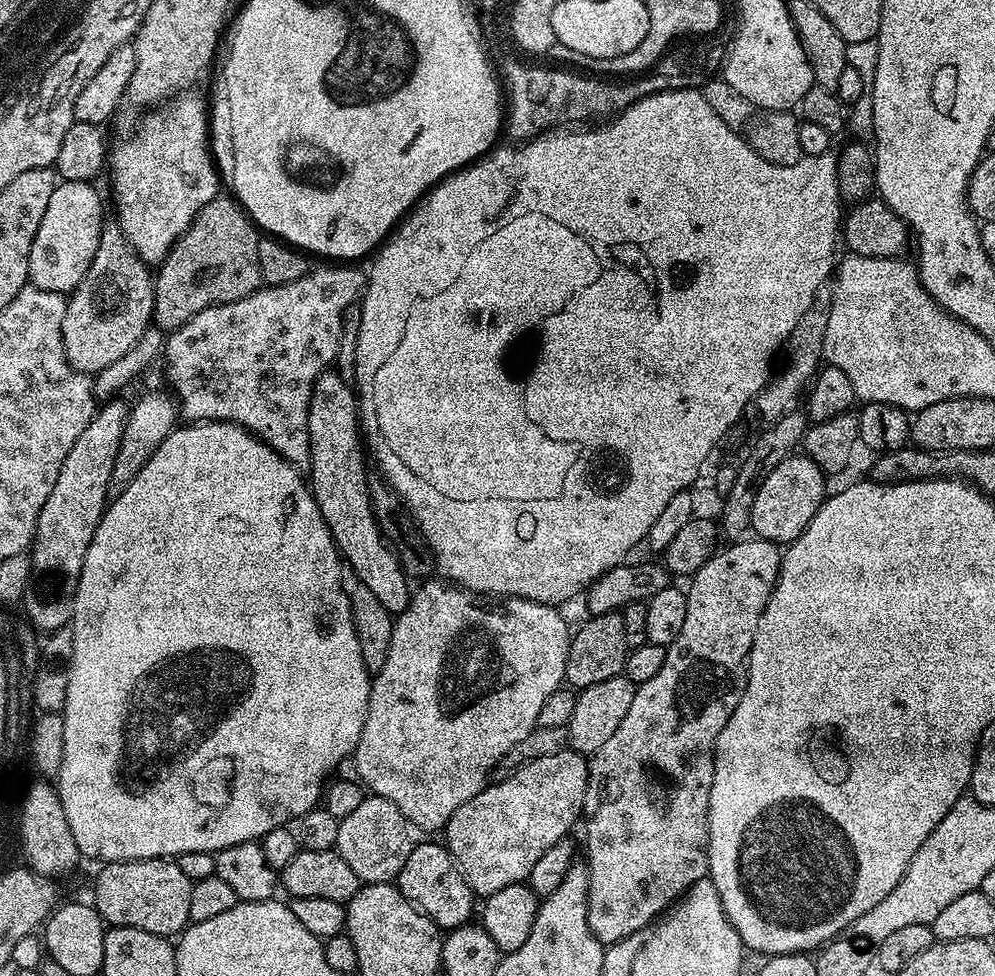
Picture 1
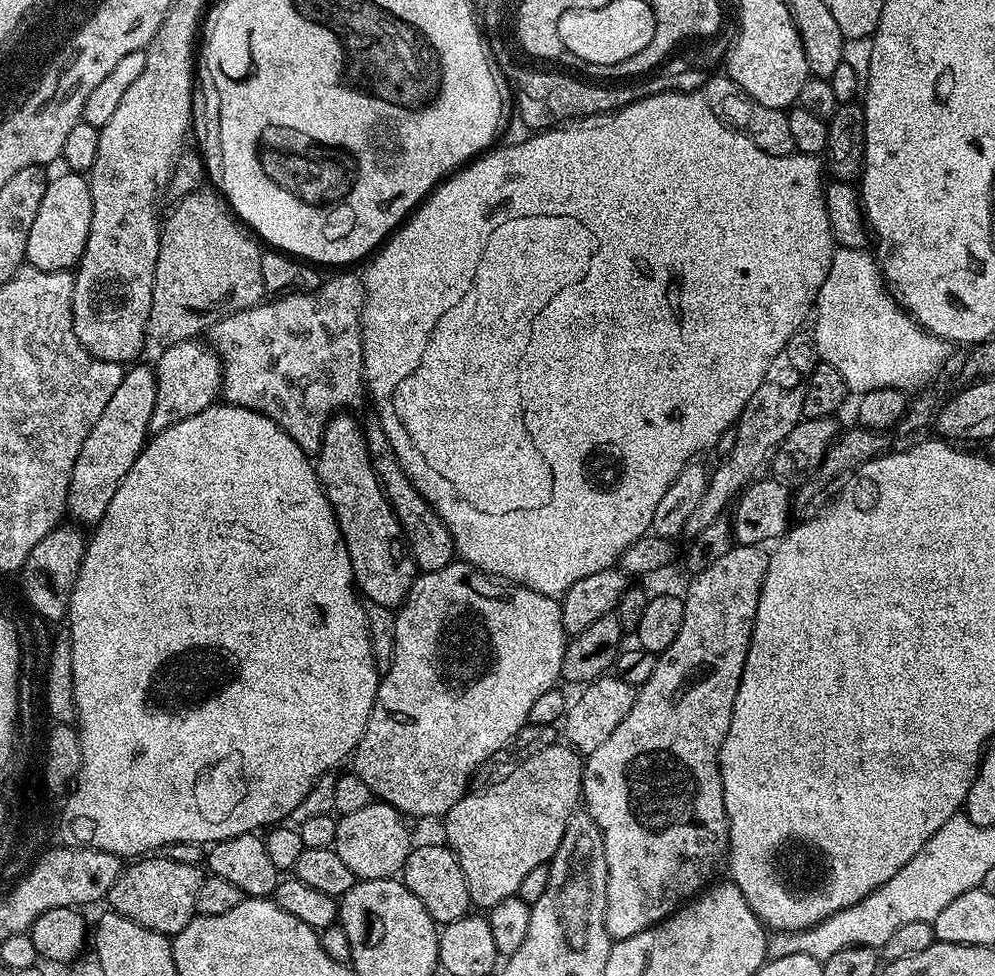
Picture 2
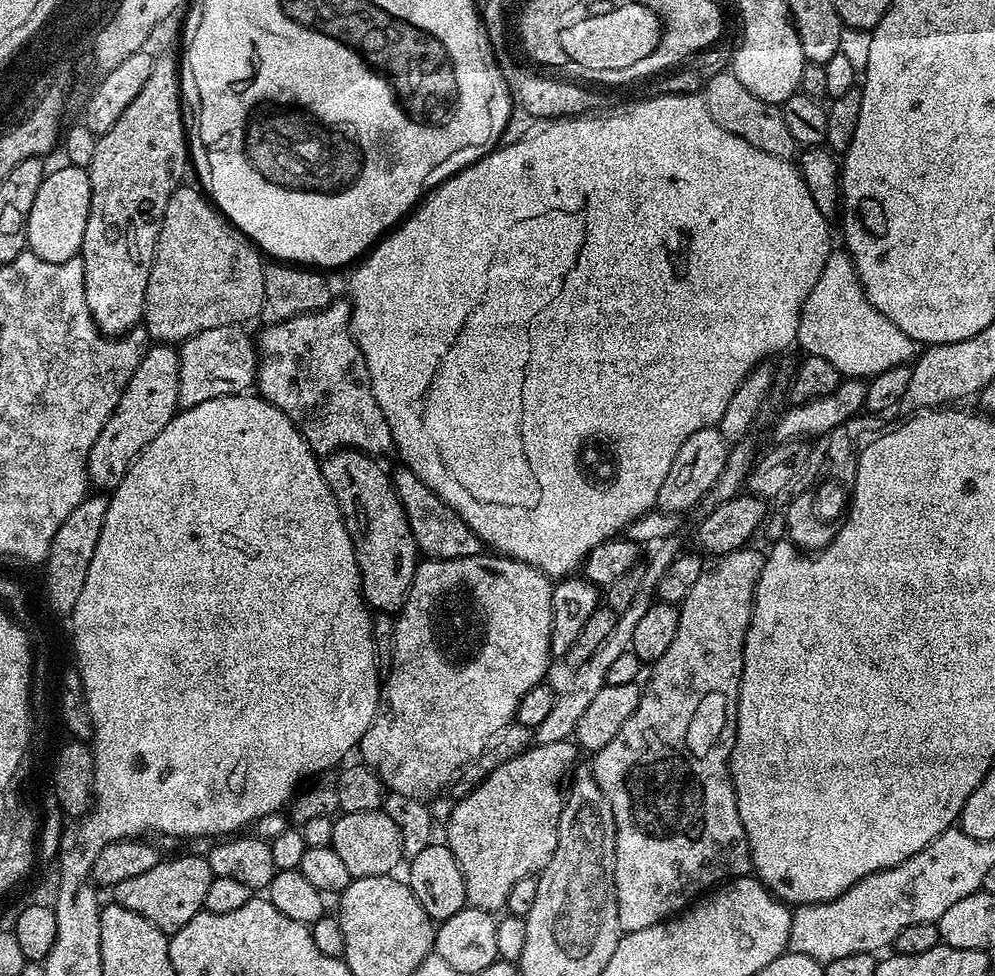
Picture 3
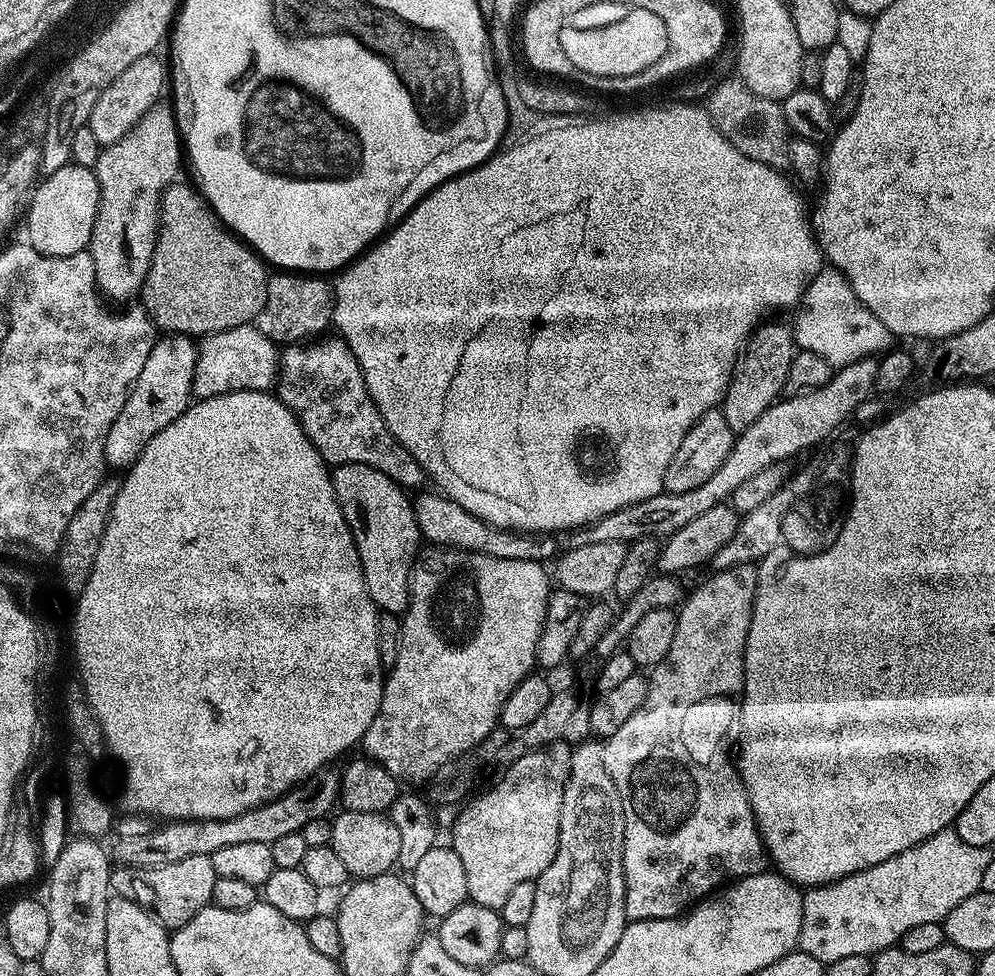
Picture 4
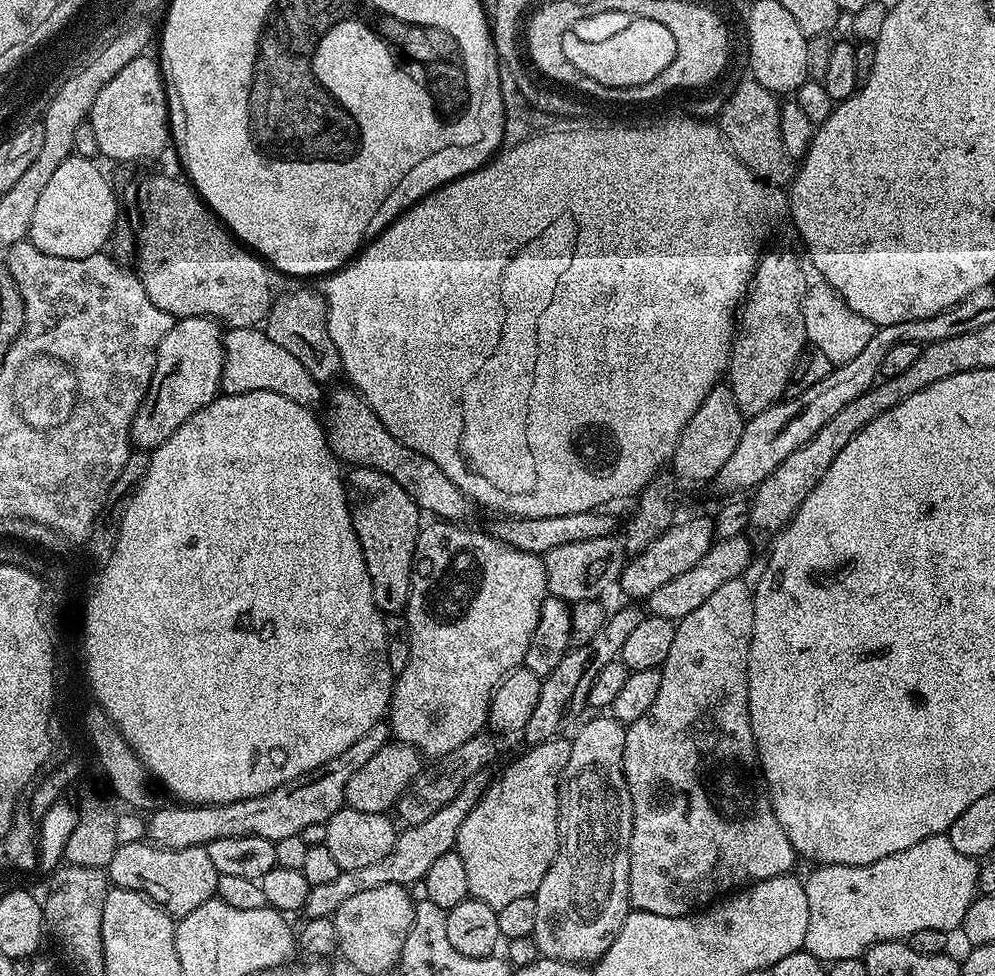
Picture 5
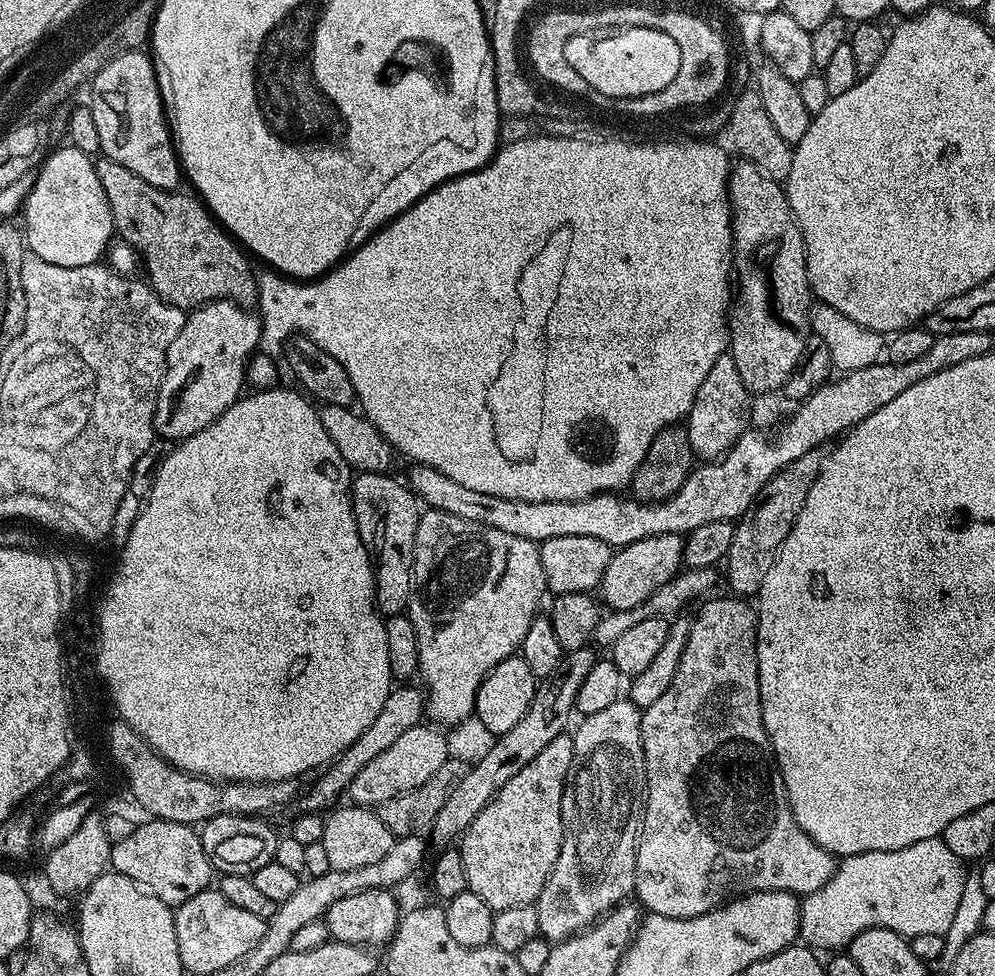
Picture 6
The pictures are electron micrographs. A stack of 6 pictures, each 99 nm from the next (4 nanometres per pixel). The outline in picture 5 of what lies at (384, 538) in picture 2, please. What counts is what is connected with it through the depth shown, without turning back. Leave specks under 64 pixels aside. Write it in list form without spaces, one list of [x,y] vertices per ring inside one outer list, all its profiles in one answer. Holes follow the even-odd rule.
[[[373,468],[351,469],[346,476],[346,491],[348,493],[348,509],[352,515],[352,525],[360,539],[362,554],[366,558],[366,566],[370,574],[370,586],[374,590],[374,602],[385,614],[400,614],[407,609],[412,585],[412,559],[416,549],[416,539],[422,527],[422,513],[415,502],[386,474]]]

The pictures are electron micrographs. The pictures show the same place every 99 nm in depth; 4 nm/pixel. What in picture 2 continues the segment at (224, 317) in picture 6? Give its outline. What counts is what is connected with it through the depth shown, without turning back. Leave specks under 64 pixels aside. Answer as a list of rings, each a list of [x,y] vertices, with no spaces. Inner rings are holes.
[[[137,363],[137,368],[129,367],[124,373],[122,382],[118,382],[118,390],[106,402],[106,410],[102,410],[102,418],[94,422],[90,434],[86,434],[86,442],[82,442],[82,450],[78,450],[78,462],[74,462],[74,470],[70,474],[70,490],[68,491],[69,517],[73,516],[80,526],[99,524],[102,514],[106,514],[106,506],[110,506],[110,498],[114,498],[118,486],[122,486],[122,478],[134,466],[136,456],[144,449],[149,437],[148,426],[150,414],[154,414],[154,398],[156,397],[156,373],[151,367]]]

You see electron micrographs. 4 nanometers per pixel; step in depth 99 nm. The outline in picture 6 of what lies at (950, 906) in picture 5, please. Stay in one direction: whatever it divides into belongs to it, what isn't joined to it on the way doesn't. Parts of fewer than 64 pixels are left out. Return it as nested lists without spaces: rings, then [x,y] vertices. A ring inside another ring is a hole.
[[[940,838],[914,842],[914,846],[906,846],[902,850],[874,850],[843,857],[826,886],[803,897],[799,939],[813,950],[844,950],[855,936],[862,934],[862,930],[871,928],[894,930],[905,938],[918,934],[938,934],[945,937],[954,914],[957,913],[958,902],[961,901],[965,875],[965,861],[959,860],[954,850],[950,850],[950,846],[946,846]]]

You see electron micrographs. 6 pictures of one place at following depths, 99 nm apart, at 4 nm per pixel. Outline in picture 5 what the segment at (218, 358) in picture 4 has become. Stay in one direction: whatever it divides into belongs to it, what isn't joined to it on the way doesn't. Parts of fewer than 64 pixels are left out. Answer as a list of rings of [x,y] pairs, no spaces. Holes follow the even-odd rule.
[[[254,327],[228,328],[224,332],[224,369],[220,387],[229,396],[254,390],[270,390],[290,398],[290,402],[312,408],[320,400],[322,384],[313,378],[306,366],[302,366],[302,362],[298,362],[298,358],[294,358],[294,354],[282,350],[278,342],[270,342],[267,334],[259,327]]]

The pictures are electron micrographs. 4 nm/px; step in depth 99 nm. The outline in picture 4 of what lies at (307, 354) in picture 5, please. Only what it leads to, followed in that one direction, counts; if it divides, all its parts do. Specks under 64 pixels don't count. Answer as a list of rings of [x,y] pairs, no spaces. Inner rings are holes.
[[[277,271],[268,281],[266,306],[262,306],[262,310],[256,315],[256,328],[262,330],[262,334],[266,334],[266,338],[270,338],[278,346],[300,346],[324,334],[319,332],[330,328],[334,303],[333,285],[324,280],[327,279],[316,274]]]

